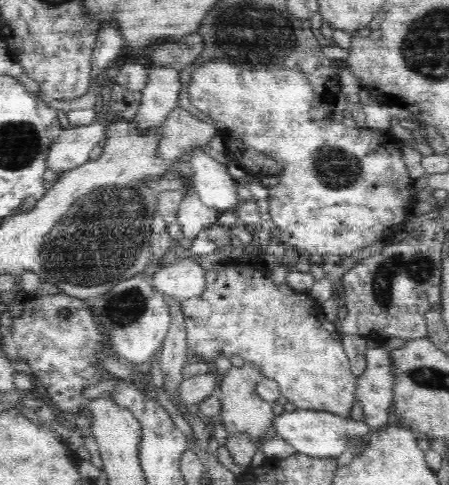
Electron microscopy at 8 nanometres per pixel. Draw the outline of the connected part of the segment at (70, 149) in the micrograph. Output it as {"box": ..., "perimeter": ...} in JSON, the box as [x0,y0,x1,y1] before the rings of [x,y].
{"box":[47,120,107,174],"perimeter":[[[93,120],[88,125],[65,128],[50,147],[47,168],[61,174],[87,163],[93,147],[103,144],[107,122]]]}

